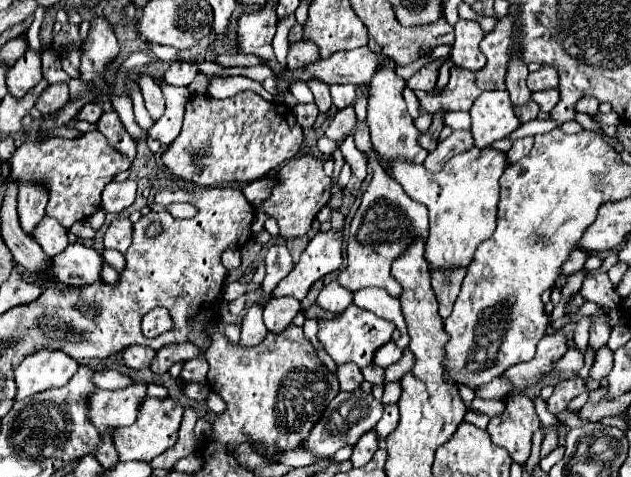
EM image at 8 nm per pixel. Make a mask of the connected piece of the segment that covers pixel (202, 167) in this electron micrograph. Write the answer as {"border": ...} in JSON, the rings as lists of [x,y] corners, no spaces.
{"border":[[[247,90],[227,100],[191,96],[185,108],[183,130],[165,150],[163,164],[177,176],[203,188],[223,184],[245,184],[267,176],[283,162],[297,156],[303,130],[293,110],[285,104],[269,104],[259,94]]]}

